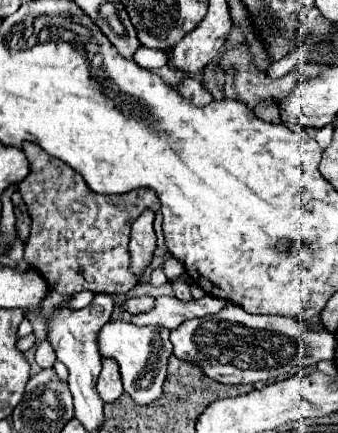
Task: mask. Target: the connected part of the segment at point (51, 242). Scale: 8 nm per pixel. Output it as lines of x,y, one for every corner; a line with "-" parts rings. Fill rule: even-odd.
29,141
21,149
27,155
31,171
19,183
19,193
33,219
25,245
25,261
45,277
51,289
63,295
79,291
129,293
137,285
129,267
129,229
145,207
159,207
157,195
149,187
139,187
125,195
97,195
65,161
51,157

